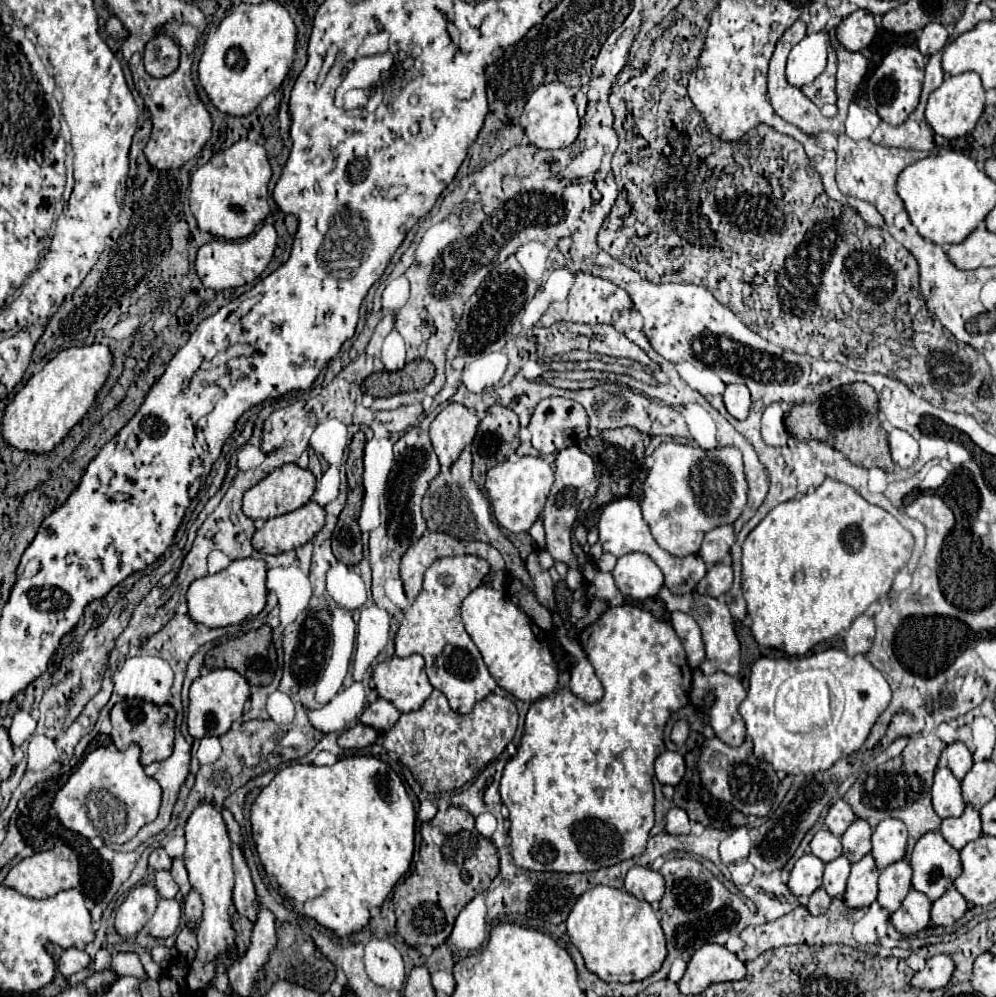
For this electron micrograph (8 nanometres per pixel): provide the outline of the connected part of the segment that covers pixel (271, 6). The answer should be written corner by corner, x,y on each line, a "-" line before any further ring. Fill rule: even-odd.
262,1
258,5
240,3
226,11
218,27
212,27
200,67
198,79
212,105
228,115
250,115
262,99
276,91
294,61
296,25
288,9
278,1

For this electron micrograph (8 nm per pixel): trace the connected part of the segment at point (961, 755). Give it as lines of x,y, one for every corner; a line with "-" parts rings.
962,741
946,745
946,749
942,751
942,757
940,757
940,763
946,765
958,779
964,779
966,773
970,771
970,767
974,765
972,753
968,751
968,747

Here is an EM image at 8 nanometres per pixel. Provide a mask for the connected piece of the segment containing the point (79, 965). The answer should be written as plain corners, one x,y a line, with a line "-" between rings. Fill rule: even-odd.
66,949
58,961
58,971
68,979
70,975
86,969
90,965
90,957
80,949

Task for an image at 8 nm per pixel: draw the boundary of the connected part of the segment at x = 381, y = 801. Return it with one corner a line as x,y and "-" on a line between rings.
344,757
330,767
292,763
260,791
250,813
252,837
268,877
274,877
294,911
316,919
338,935
368,925
370,909
380,907
398,879
408,873
414,853
416,811
396,771
376,757

